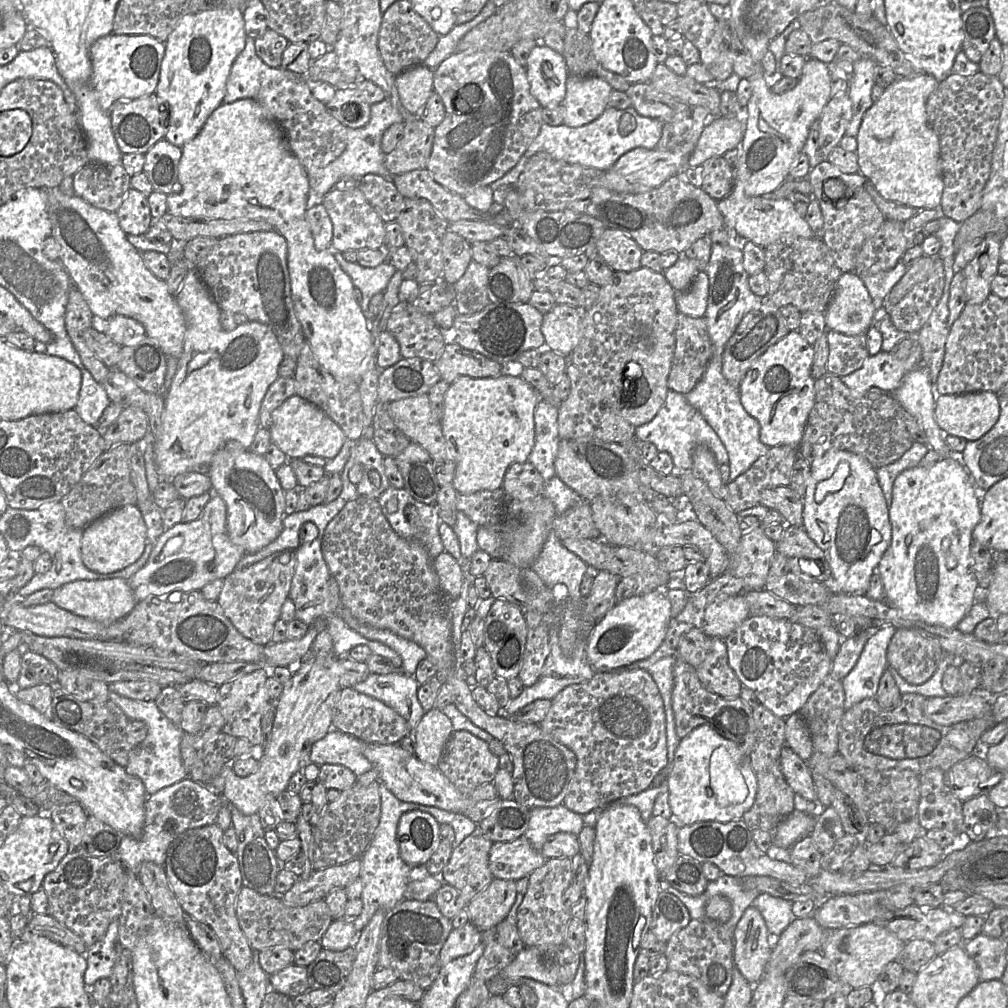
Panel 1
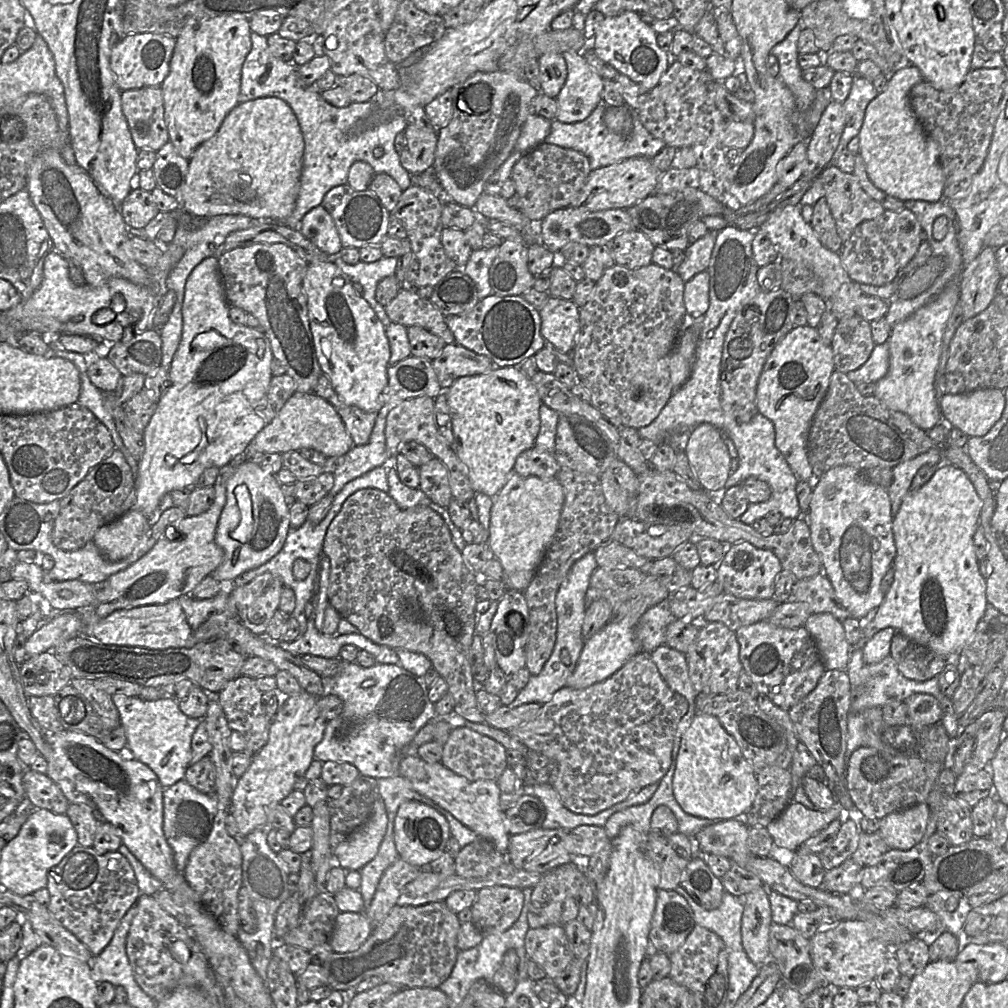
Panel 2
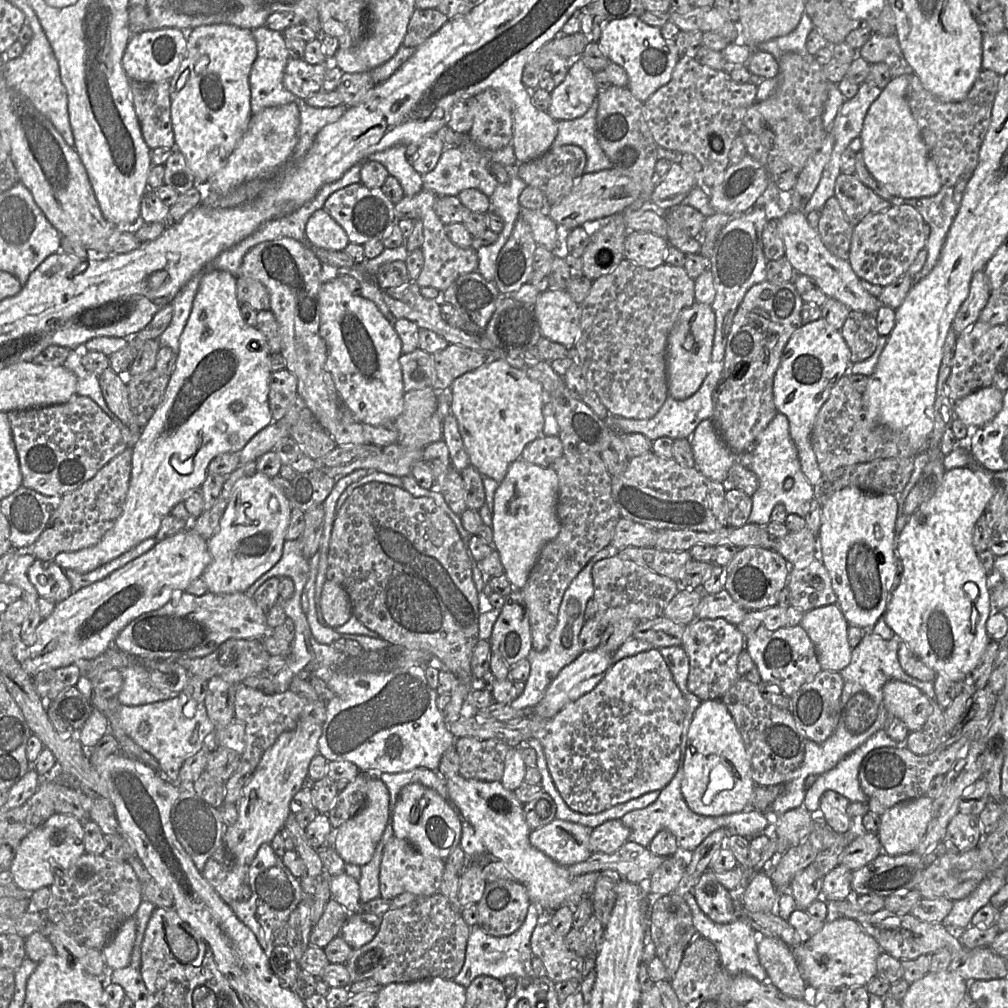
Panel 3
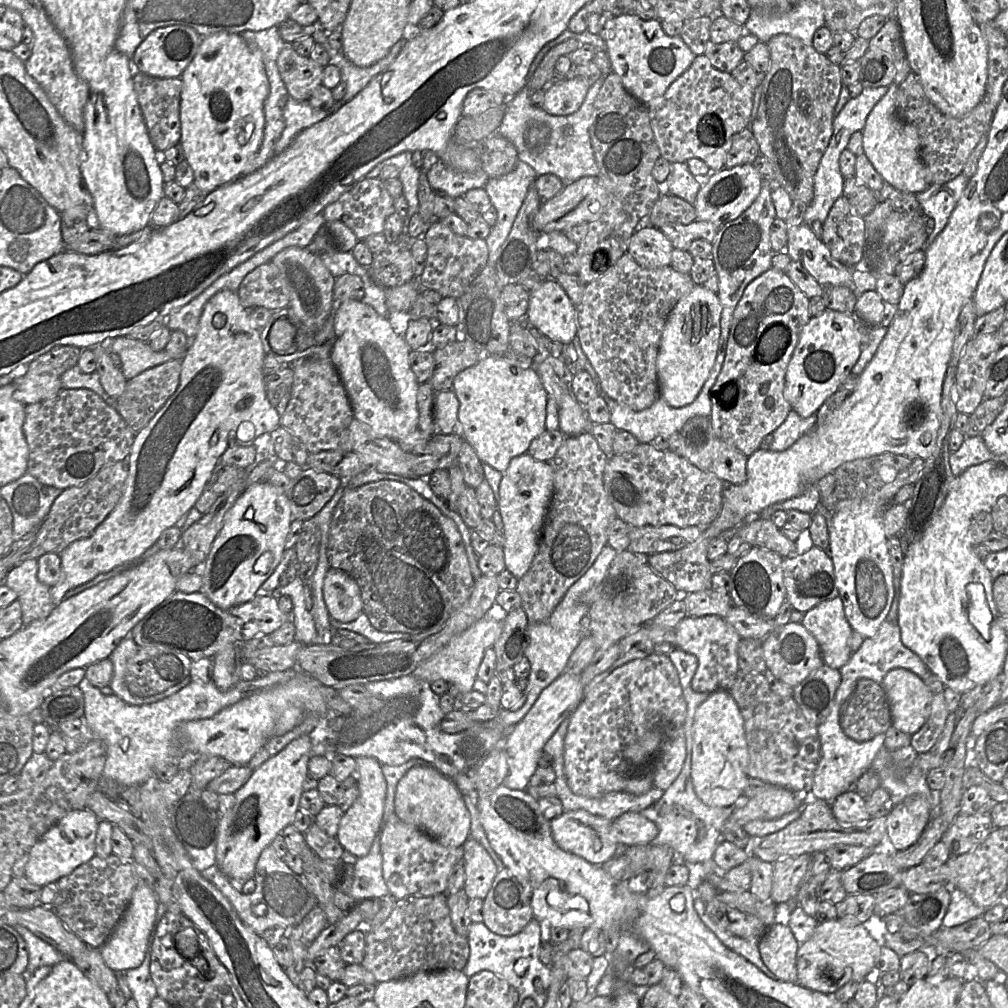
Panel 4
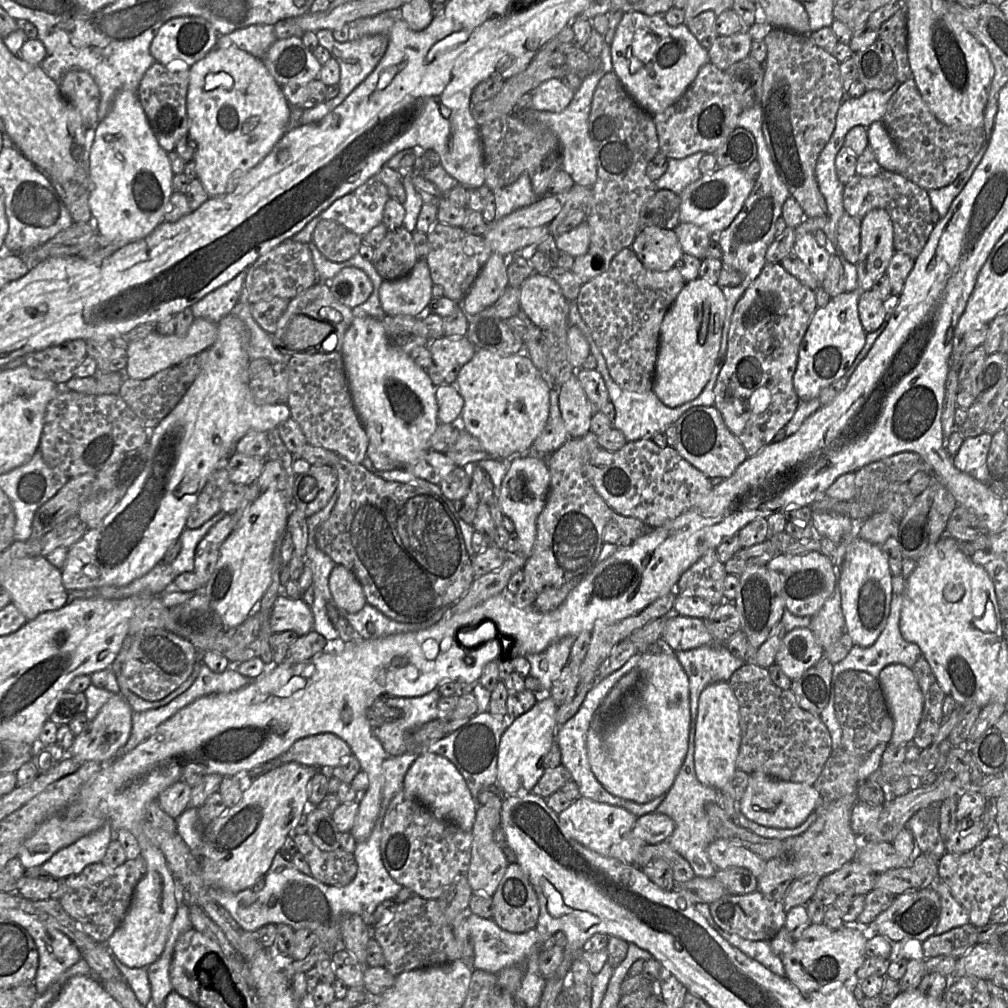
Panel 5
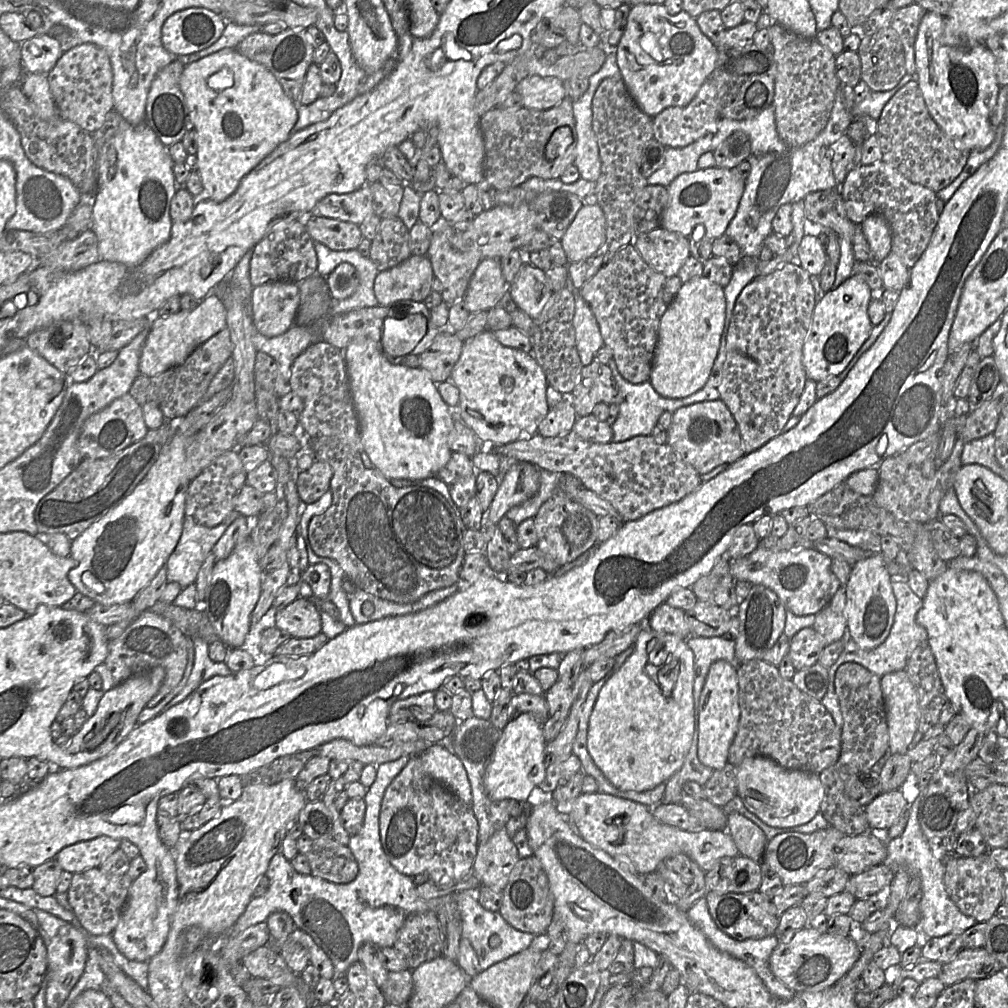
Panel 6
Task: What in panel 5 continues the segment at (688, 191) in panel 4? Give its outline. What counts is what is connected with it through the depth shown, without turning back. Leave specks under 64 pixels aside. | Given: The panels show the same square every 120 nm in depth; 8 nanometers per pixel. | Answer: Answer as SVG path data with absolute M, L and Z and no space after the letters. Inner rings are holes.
M696 152L682 159L668 158L667 170L655 181L658 189L667 189L678 195L691 183L702 177L699 161L705 152Z

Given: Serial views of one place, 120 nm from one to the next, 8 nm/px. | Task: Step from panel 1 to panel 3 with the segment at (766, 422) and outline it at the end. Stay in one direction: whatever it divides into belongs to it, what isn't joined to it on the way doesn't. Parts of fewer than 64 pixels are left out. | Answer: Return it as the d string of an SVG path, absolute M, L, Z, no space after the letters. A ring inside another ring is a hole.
M823 318L801 325L787 342L780 364L774 376L773 397L779 413L787 416L789 420L790 436L797 448L801 469L812 486L816 485L822 477L816 455L812 448L811 434L816 416L822 405L828 399L836 382L846 373L850 363L850 349L840 330L834 329Z

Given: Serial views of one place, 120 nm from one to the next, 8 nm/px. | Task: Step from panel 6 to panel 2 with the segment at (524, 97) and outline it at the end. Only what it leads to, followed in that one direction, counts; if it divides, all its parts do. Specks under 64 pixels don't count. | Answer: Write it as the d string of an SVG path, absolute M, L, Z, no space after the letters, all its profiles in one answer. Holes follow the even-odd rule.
M582 52L561 54L566 62L566 81L556 96L556 120L575 123L585 120L602 100L603 78L587 63Z

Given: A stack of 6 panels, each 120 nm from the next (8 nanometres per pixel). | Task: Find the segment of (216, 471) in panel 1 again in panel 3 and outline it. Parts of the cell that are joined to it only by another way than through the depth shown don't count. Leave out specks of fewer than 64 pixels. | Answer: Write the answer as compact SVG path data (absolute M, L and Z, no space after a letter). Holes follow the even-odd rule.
M256 472L237 481L218 530L207 542L211 563L201 578L208 591L216 594L245 592L269 571L282 556L291 509L288 498L267 475Z

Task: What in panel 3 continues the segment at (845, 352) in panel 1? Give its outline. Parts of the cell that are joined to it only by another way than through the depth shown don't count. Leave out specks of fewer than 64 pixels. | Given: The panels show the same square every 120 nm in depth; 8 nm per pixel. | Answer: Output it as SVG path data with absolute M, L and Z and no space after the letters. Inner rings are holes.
M852 310L840 332L850 349L850 363L870 357L876 349L880 336L874 314Z

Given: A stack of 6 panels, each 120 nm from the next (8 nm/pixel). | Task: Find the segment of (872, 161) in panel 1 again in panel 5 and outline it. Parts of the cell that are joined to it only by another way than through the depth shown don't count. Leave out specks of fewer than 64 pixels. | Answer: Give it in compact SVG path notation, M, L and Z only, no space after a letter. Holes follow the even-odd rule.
M882 121L873 122L867 128L869 147L873 150L882 169L904 176L907 159L897 150Z

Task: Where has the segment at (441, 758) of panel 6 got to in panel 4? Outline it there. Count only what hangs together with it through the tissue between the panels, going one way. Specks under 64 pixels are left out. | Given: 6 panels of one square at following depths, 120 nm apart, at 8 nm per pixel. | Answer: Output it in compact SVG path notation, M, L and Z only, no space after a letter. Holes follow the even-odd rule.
M415 766L402 777L396 790L395 813L446 847L462 847L470 837L470 813L459 789L433 766Z

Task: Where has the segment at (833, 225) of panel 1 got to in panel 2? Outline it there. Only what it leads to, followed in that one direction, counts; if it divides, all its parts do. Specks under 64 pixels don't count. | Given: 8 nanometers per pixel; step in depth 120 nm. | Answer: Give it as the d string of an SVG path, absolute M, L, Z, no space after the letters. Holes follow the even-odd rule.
M828 165L820 173L819 179L843 243L848 241L860 223L884 213L884 207L864 191L853 173L843 172L835 165Z

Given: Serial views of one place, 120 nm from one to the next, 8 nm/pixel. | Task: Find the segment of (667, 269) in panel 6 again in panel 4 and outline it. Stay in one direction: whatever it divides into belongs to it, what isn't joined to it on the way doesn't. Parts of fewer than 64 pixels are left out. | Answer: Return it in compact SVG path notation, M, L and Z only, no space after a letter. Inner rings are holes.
M647 226L632 235L627 253L645 269L658 269L671 265L674 247L657 227Z

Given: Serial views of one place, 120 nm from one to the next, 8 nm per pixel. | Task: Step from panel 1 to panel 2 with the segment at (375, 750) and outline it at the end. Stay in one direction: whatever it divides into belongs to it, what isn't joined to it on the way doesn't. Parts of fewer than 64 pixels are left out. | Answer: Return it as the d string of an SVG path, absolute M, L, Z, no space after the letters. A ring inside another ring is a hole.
M404 755L401 758L399 776L408 779L416 792L449 812L480 838L492 842L500 853L506 854L511 835L505 811L500 806L502 792L497 782L489 780L469 781L441 763L427 762L413 755Z

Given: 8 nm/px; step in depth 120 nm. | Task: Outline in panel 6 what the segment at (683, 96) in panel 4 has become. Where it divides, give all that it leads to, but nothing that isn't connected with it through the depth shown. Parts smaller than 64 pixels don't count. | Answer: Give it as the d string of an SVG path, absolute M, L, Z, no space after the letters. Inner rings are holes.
M709 77L686 106L671 106L653 117L653 138L665 147L685 147L699 138L717 131L721 119L716 87Z

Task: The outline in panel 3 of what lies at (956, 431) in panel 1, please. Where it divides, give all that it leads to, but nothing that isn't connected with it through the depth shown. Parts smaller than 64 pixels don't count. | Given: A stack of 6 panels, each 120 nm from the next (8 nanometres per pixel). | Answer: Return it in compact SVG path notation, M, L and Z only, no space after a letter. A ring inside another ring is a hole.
M987 386L985 388L978 389L967 396L956 400L953 403L953 410L955 417L959 418L967 427L971 428L970 433L975 428L979 428L987 424L989 421L991 421L1001 410L1003 405L1003 392L1000 391L995 386Z

